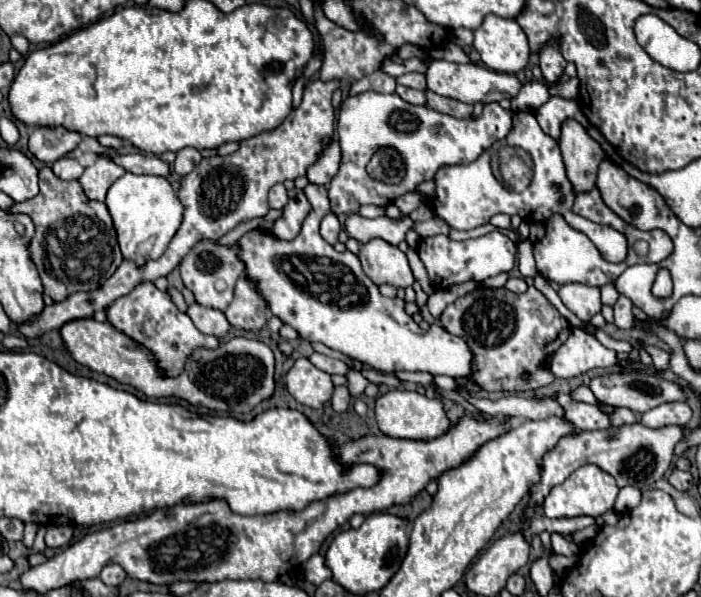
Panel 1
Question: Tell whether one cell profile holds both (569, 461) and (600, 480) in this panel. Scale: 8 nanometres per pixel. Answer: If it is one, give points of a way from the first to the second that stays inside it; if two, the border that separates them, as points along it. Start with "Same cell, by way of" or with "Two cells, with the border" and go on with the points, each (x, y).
Two cells, with the border (539, 507), (554, 485), (563, 483), (576, 469), (584, 465), (597, 465), (602, 471), (606, 471), (606, 473), (614, 477), (619, 488)

